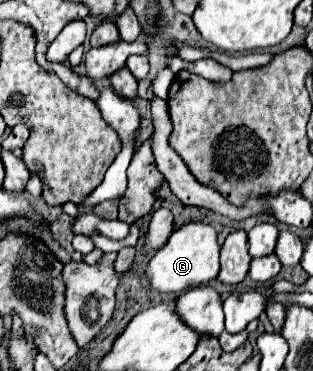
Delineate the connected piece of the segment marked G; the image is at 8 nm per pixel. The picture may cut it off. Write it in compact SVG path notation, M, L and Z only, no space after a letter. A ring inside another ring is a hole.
M190 222L174 230L168 242L152 256L152 260L148 262L146 278L150 282L150 288L158 292L180 294L188 288L208 284L218 276L218 270L220 270L220 244L216 230L210 224Z

